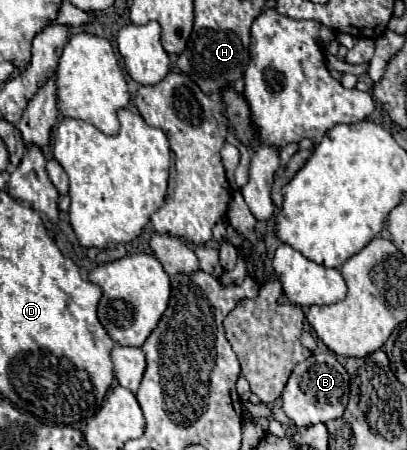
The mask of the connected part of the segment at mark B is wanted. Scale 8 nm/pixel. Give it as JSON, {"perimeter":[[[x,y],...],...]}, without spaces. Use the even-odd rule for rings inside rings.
{"perimeter":[[[312,353],[306,361],[294,367],[282,391],[282,409],[296,427],[310,427],[320,421],[328,423],[332,419],[342,417],[350,395],[348,385],[348,373],[334,353]]]}

